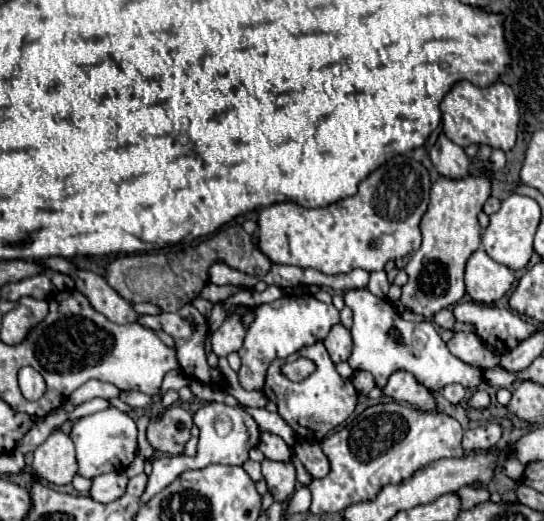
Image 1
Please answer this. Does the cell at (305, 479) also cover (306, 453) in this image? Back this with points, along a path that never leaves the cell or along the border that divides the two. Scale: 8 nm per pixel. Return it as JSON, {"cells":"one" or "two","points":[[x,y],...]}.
{"cells":"two","points":[[293,447],[296,458],[304,464],[306,472],[313,479]]}

